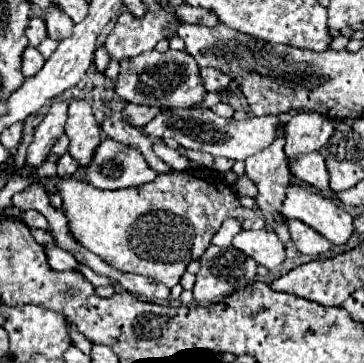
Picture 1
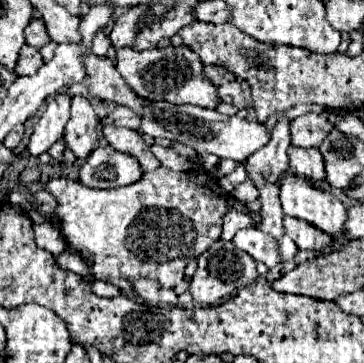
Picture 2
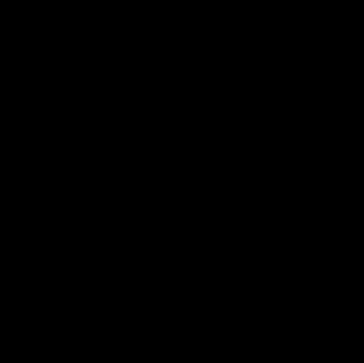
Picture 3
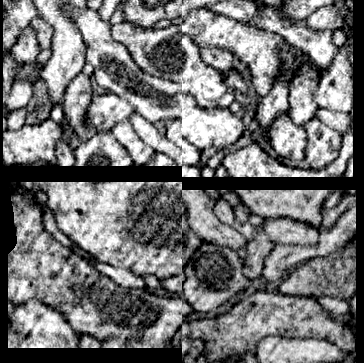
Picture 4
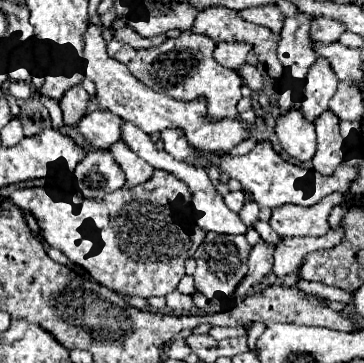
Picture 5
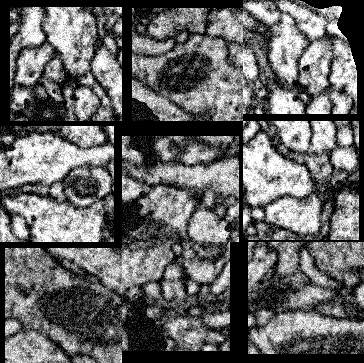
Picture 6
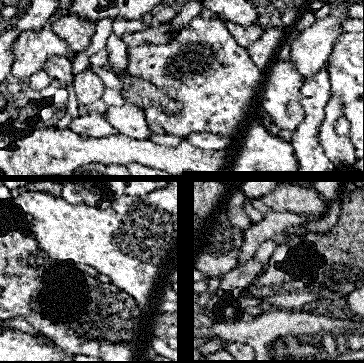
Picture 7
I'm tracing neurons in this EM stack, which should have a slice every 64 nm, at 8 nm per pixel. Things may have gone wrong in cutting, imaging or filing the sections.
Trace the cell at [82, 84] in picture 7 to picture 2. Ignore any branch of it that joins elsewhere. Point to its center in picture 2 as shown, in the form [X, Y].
[81, 132]

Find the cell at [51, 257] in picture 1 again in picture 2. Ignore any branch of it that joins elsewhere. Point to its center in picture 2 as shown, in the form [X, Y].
[68, 262]

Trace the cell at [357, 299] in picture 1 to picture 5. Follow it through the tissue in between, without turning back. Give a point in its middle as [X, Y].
[309, 287]

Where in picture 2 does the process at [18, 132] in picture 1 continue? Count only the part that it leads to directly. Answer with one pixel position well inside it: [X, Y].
[13, 140]

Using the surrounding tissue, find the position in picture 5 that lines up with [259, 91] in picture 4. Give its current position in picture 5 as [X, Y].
[270, 96]

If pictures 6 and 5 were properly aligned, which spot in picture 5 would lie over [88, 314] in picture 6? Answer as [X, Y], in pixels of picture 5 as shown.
[84, 308]

